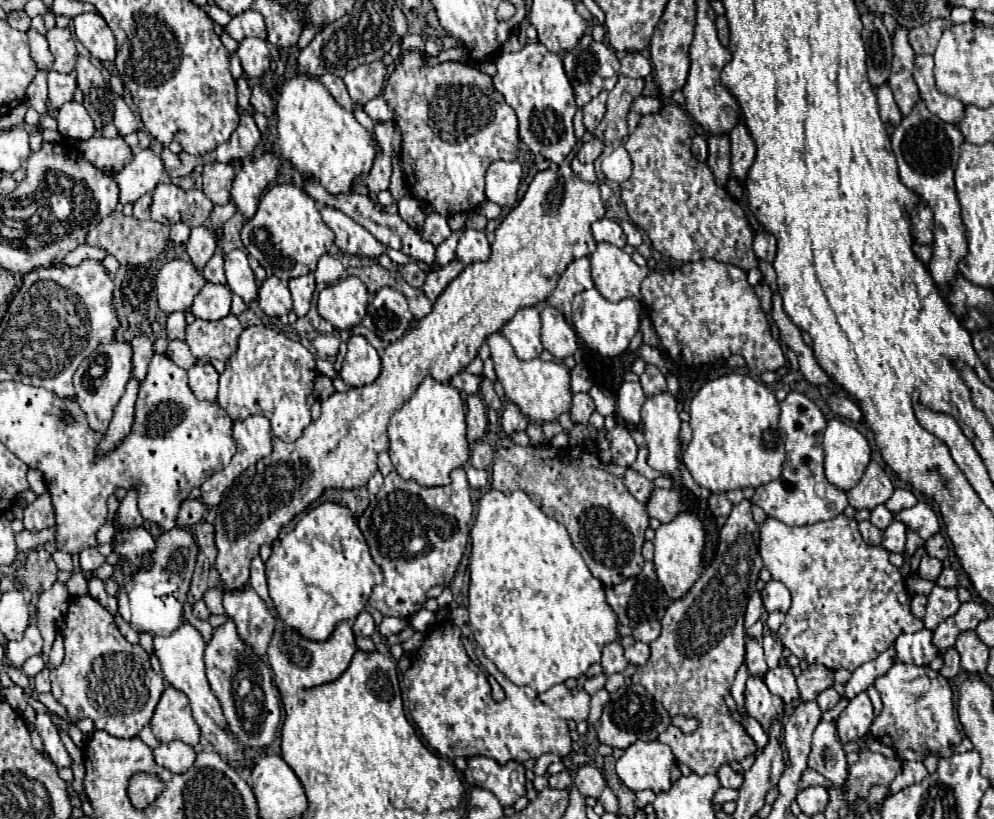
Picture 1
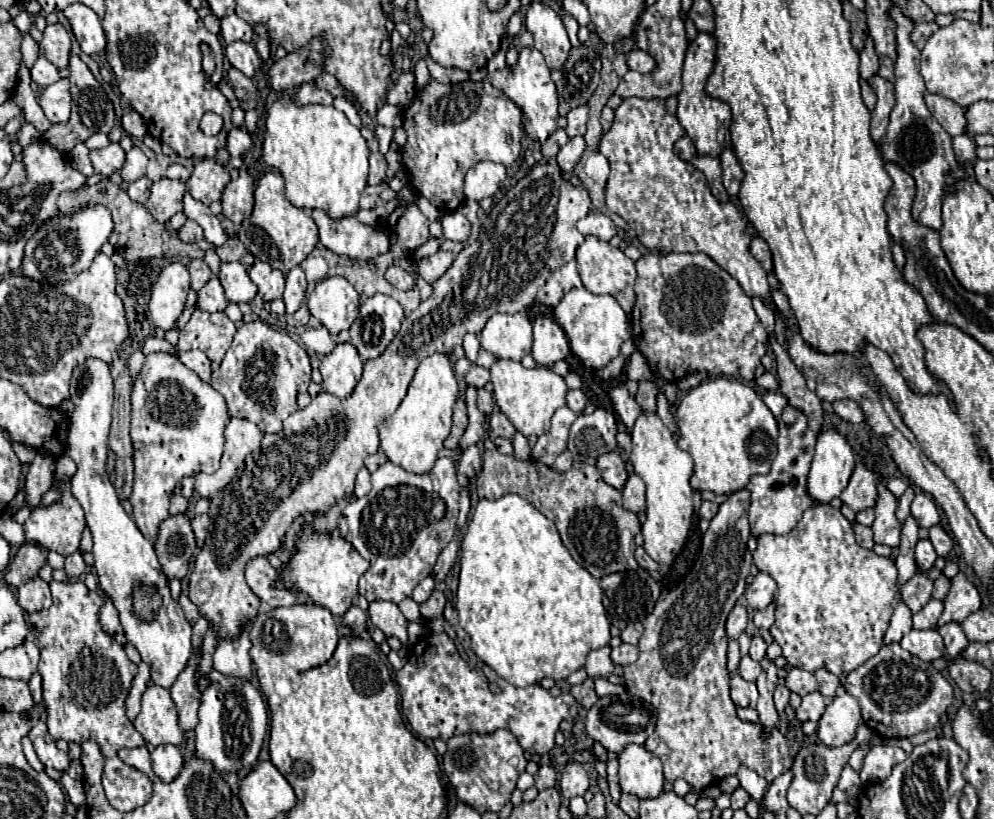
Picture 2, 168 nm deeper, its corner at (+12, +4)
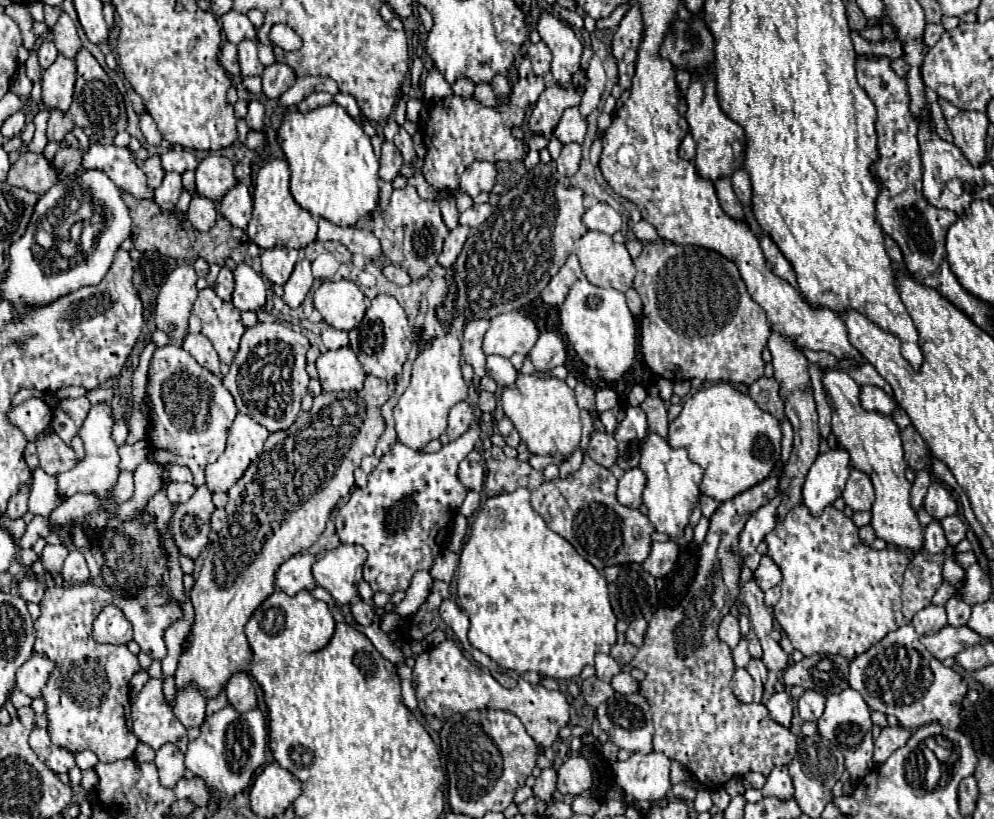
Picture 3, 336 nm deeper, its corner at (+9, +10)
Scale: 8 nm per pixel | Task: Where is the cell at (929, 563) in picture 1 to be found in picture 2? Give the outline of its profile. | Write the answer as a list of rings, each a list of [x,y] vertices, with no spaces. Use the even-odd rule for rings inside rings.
[[[919,541],[915,547],[915,561],[919,569],[931,569],[935,565],[937,553],[929,541]]]

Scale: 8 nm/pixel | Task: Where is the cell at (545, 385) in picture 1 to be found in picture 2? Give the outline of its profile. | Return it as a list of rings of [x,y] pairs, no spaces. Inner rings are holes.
[[[497,359],[491,365],[491,383],[495,385],[493,397],[499,409],[509,417],[517,431],[523,435],[541,435],[549,429],[553,413],[565,405],[567,385],[561,375],[557,375],[551,367],[533,367],[527,369],[519,361],[511,359]]]

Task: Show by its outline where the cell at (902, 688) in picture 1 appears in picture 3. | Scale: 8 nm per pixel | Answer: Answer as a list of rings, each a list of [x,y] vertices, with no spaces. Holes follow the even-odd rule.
[[[912,625],[890,631],[882,641],[850,661],[850,687],[856,689],[870,709],[894,715],[904,729],[918,729],[932,721],[948,727],[960,727],[962,701],[968,693],[968,681],[950,667],[944,667],[920,643]]]

